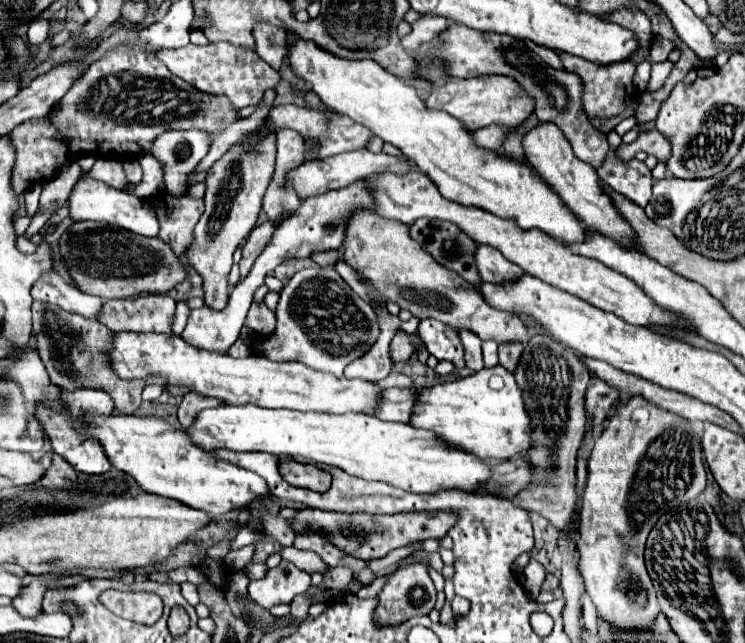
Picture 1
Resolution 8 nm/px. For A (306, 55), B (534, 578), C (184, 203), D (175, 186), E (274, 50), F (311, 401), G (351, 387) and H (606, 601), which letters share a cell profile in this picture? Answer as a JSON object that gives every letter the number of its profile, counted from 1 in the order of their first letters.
{"A":1,"B":2,"C":3,"D":4,"E":5,"F":6,"G":6,"H":7}

